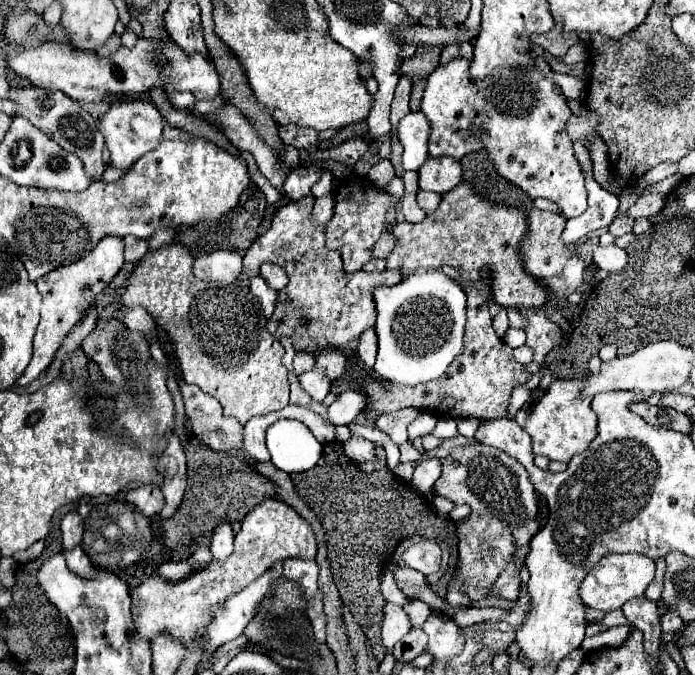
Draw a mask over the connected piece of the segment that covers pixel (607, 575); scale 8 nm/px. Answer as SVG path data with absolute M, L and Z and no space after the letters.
M609 554L603 560L599 560L599 564L593 570L589 570L587 578L579 586L579 598L587 608L611 612L621 608L627 600L641 596L653 580L653 576L655 562L651 562L651 558L641 554Z

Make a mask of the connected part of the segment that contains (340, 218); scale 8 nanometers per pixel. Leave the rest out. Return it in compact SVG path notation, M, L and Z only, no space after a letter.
M351 178L337 186L335 202L335 216L327 224L327 246L331 244L333 250L341 250L345 272L357 272L371 258L371 246L379 240L385 228L385 212L391 204L391 194L375 190L365 180Z

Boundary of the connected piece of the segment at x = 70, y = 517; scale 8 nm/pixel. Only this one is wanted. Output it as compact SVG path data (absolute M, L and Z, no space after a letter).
M77 512L67 514L61 520L61 532L63 532L63 550L73 550L83 540L83 520Z

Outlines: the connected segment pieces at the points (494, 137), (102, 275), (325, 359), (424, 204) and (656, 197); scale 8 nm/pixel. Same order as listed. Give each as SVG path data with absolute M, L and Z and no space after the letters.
M453 58L447 64L435 68L429 78L421 98L421 112L431 124L429 136L429 156L451 156L461 160L473 150L485 150L489 160L499 176L517 184L531 198L547 198L553 200L565 218L581 216L587 208L587 188L583 182L581 166L575 158L573 144L565 132L565 124L573 114L567 106L567 100L559 94L557 84L549 80L539 66L529 68L501 68L493 76L483 80L473 80L469 76L471 62L465 58Z
M107 236L99 242L99 246L85 258L61 266L53 270L51 274L45 274L37 280L37 288L43 296L41 304L41 322L37 326L37 334L33 338L33 358L29 366L25 368L23 376L17 380L17 386L29 384L33 378L37 378L51 362L55 350L59 348L65 334L79 322L79 318L85 314L85 310L93 304L93 300L101 294L101 290L111 282L111 278L121 270L123 266L123 240L119 236Z
M323 350L317 354L317 366L323 366L325 368L325 374L335 380L335 378L341 378L347 363L347 356L343 353L343 350Z
M419 190L419 192L417 192L417 202L419 202L419 206L421 206L427 214L431 214L431 212L435 210L435 206L441 202L441 196L435 194L435 192L423 192L423 190Z
M641 192L637 202L627 210L627 216L631 218L651 218L655 216L665 204L665 196L657 192Z

